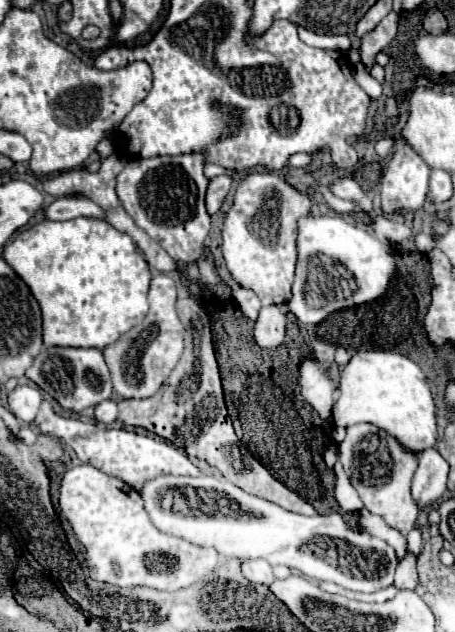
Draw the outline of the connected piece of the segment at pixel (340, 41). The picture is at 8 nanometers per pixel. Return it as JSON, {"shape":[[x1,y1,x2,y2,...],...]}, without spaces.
{"shape":[[299,27,299,39,311,47,319,49,337,49,337,51,347,51,351,47,347,35,317,35,313,31,301,29]]}

